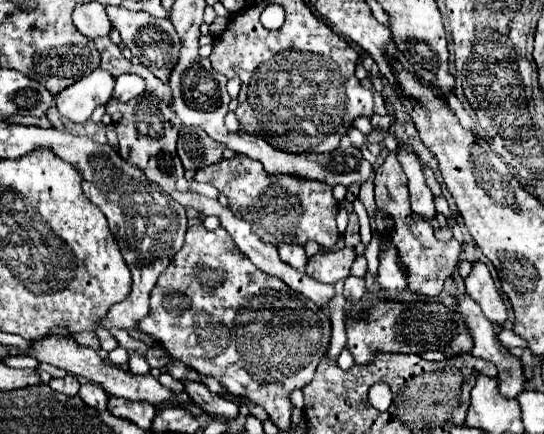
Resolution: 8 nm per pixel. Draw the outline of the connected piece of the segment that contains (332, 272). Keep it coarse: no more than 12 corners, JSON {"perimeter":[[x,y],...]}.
{"perimeter":[[353,248],[309,258],[307,274],[323,284],[349,276]]}

